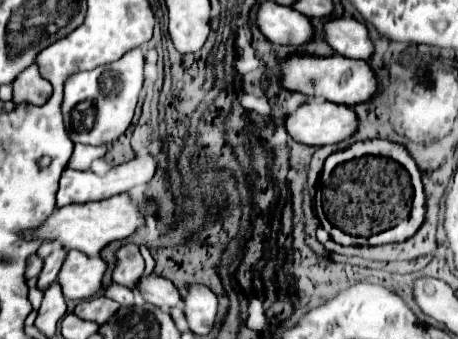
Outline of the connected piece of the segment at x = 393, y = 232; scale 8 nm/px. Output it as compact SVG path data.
M414 192L414 202L410 204L410 216L408 218L404 216L402 222L398 222L396 226L392 226L388 230L386 228L384 230L378 228L378 244L402 242L402 240L406 240L406 238L410 238L410 236L414 236L418 232L418 228L424 222L424 212L426 212L426 204L424 204L422 196L424 194Z

